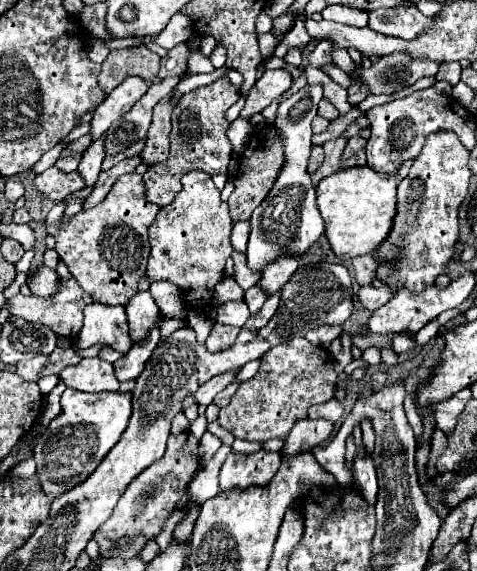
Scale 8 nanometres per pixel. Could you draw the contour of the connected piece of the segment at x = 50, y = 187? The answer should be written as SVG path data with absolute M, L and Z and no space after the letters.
M49 167L41 175L35 175L33 185L35 185L35 189L39 193L43 193L49 199L53 199L55 203L63 201L63 197L67 193L73 193L73 191L79 191L79 189L85 187L85 183L83 183L83 179L79 177L77 171L63 173L57 167Z

